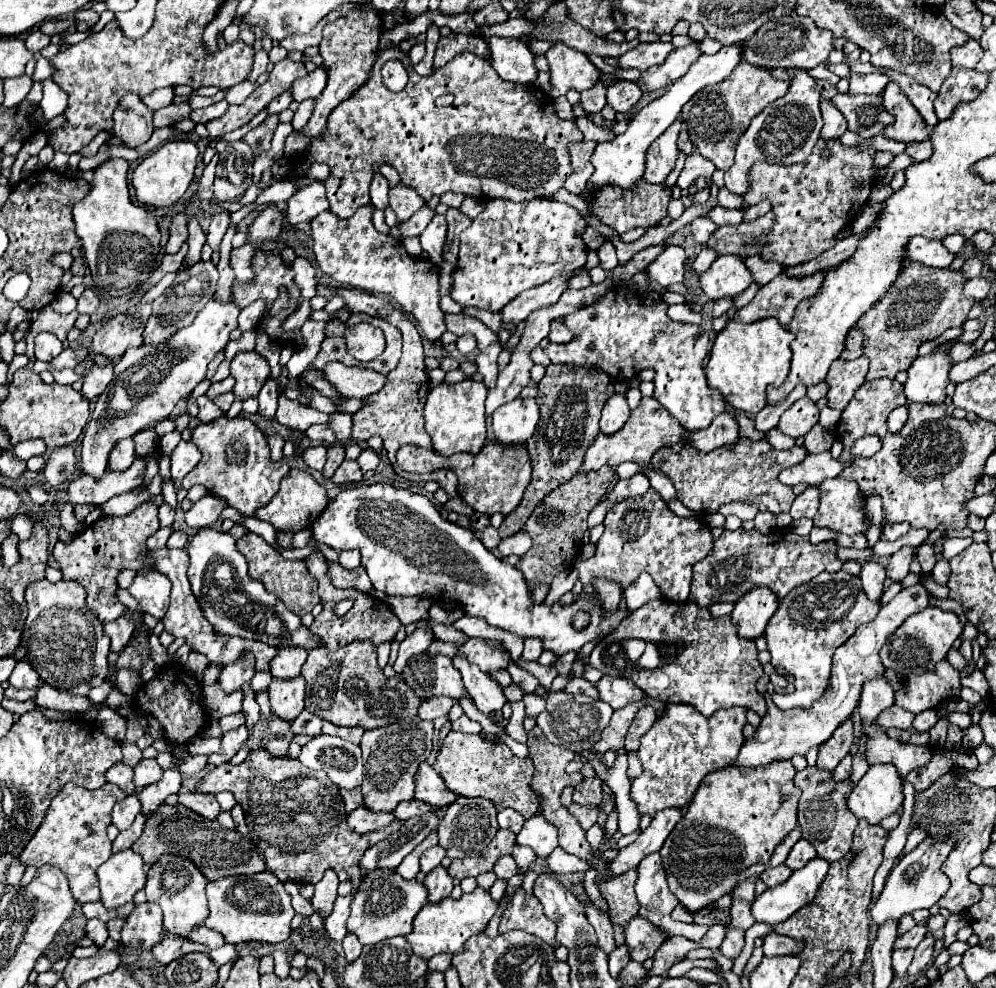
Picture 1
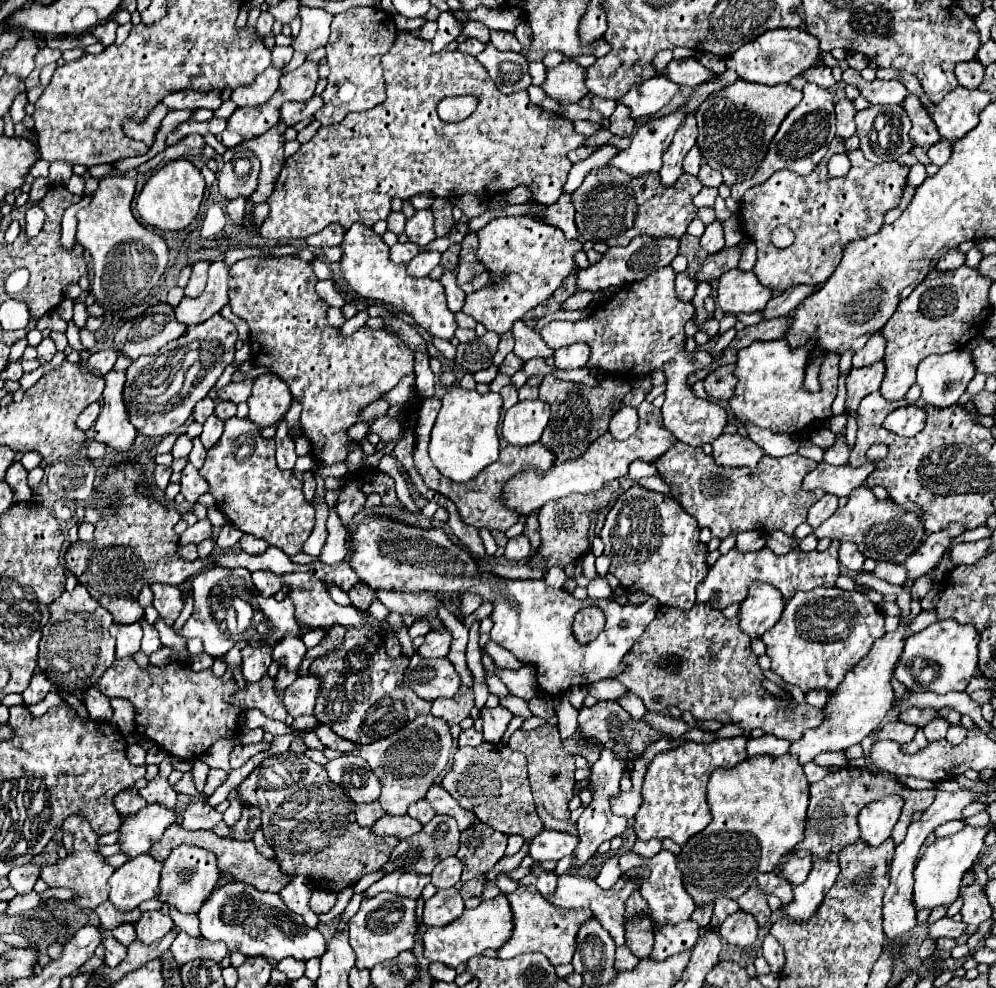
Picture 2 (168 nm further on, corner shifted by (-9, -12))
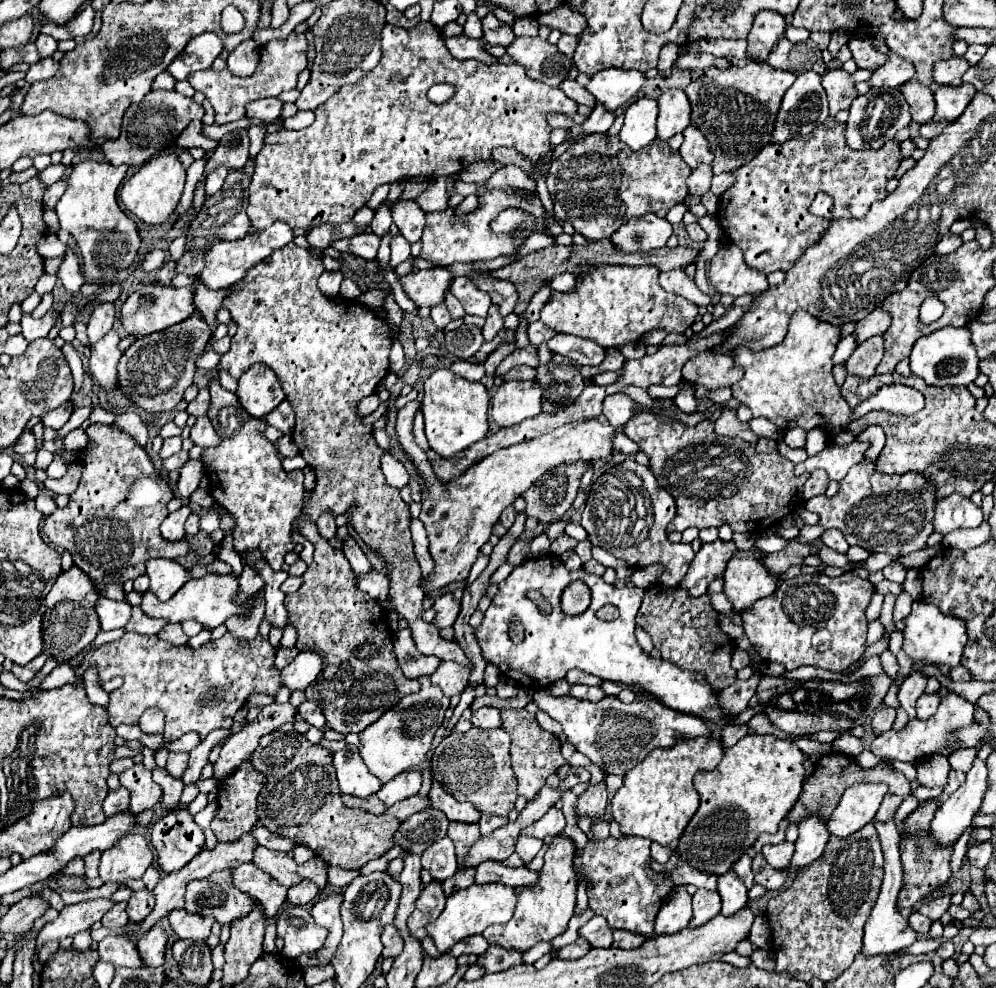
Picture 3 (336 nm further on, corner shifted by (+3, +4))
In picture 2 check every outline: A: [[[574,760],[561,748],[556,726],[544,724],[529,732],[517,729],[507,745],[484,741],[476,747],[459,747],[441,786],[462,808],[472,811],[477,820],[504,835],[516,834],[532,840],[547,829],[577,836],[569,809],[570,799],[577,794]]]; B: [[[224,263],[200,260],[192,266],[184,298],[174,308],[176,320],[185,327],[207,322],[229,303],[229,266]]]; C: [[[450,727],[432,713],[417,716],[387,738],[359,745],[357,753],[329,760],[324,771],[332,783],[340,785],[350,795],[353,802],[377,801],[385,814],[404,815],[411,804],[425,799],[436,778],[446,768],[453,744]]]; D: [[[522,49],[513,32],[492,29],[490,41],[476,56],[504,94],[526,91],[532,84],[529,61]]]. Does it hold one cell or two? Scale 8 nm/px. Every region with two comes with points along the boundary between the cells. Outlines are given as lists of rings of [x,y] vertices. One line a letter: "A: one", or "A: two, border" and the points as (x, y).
A: two, border (507, 746), (519, 751), (525, 757), (527, 779), (535, 811), (545, 828)
B: two, border (211, 262), (203, 289), (195, 296), (184, 295)
C: two, border (356, 753), (367, 763), (379, 782), (380, 793), (377, 801)
D: two, border (489, 42), (501, 50), (522, 52)

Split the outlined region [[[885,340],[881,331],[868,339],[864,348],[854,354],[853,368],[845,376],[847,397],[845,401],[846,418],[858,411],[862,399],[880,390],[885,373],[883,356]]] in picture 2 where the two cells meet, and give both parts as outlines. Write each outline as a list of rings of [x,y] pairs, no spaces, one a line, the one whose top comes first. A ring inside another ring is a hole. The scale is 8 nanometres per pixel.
[[[881,331],[876,332],[868,339],[864,348],[854,354],[852,359],[853,367],[856,369],[863,368],[875,364],[878,360],[883,360],[885,347],[885,340]]]
[[[878,360],[875,364],[863,368],[852,368],[845,376],[845,385],[847,397],[845,401],[846,418],[850,414],[858,411],[858,406],[862,399],[872,392],[880,390],[885,373],[885,364],[883,360]]]

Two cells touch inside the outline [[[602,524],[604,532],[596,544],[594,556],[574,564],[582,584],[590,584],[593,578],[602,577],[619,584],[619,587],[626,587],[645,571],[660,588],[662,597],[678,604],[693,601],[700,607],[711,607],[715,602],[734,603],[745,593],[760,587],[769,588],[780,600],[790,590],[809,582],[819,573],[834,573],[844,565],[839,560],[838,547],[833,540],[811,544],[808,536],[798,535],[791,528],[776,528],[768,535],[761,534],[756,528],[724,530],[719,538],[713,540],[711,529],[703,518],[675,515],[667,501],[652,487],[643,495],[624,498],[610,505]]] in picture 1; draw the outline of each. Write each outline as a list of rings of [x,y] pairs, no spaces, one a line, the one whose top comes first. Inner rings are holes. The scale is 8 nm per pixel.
[[[651,489],[643,495],[624,498],[610,505],[602,523],[604,532],[596,544],[597,550],[589,560],[582,560],[574,566],[582,584],[590,584],[593,578],[602,577],[626,587],[635,582],[644,571],[653,578],[664,599],[669,602],[684,604],[688,601],[691,589],[692,568],[696,562],[706,558],[713,549],[711,529],[703,518],[682,517],[670,510],[667,501],[660,496],[657,490]]]
[[[776,528],[768,535],[759,530],[724,530],[714,540],[713,549],[706,558],[692,568],[691,589],[688,601],[700,607],[711,607],[715,602],[734,603],[754,588],[766,587],[783,599],[790,590],[809,582],[822,572],[834,573],[844,565],[837,555],[837,544],[826,540],[811,544],[808,536],[798,535],[791,528]]]

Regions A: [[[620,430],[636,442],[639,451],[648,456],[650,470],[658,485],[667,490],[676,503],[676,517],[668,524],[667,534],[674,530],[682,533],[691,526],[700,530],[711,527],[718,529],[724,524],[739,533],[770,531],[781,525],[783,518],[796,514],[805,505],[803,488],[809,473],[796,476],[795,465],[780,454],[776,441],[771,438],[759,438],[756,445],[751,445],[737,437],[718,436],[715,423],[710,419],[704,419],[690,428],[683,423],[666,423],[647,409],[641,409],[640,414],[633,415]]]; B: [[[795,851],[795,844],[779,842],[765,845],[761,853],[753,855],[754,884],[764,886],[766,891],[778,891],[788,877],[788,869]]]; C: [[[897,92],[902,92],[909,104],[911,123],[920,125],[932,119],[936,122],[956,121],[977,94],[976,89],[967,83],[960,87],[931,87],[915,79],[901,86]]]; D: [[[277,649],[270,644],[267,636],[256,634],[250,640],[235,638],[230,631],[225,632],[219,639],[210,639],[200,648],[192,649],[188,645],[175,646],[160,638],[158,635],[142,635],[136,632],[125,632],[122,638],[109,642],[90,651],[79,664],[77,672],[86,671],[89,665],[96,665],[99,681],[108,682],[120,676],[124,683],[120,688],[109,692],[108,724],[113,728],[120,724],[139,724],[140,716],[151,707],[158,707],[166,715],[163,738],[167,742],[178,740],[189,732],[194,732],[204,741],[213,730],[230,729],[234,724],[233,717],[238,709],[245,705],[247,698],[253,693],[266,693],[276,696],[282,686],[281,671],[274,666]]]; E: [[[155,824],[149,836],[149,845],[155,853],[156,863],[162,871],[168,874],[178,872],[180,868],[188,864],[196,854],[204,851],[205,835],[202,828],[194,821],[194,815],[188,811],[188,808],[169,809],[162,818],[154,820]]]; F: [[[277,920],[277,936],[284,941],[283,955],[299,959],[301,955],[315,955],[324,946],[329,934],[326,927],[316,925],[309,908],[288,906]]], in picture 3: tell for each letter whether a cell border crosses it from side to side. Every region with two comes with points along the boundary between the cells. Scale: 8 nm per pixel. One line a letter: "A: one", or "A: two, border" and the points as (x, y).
A: one
B: two, border (761, 853), (773, 867), (787, 870)
C: two, border (934, 87), (934, 103), (933, 118)
D: one
E: one
F: one

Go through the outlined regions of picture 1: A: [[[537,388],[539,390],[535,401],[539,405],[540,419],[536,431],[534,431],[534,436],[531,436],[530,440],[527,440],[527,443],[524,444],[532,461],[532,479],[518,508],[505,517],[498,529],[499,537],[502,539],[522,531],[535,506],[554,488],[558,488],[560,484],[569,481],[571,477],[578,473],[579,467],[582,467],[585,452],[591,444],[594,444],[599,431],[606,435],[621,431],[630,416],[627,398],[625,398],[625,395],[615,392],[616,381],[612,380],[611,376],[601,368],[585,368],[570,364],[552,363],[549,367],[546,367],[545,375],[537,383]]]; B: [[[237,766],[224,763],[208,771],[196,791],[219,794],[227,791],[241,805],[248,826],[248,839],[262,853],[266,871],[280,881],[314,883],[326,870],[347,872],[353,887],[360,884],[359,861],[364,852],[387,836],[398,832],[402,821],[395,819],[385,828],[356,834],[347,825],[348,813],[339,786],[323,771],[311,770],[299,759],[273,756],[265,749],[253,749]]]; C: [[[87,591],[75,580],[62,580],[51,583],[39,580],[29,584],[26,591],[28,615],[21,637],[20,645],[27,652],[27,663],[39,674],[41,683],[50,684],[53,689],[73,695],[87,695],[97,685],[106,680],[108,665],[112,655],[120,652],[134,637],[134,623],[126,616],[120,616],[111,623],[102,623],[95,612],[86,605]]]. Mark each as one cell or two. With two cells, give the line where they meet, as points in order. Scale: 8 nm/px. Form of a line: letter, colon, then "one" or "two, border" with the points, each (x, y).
A: two, border (615, 392), (602, 407), (599, 419), (600, 430)
B: one
C: two, border (103, 623), (102, 629), (109, 640), (109, 651), (112, 654)

